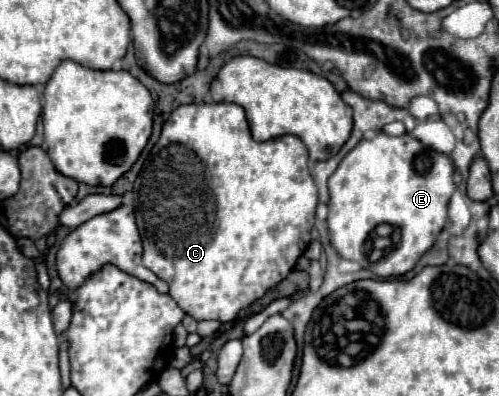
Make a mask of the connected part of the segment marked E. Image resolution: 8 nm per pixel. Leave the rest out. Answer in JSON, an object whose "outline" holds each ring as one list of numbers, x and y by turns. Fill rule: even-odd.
{"outline":[[377,133,373,139,361,139,339,163,335,173,329,177,329,215,327,215,327,225,329,225,329,239,331,245,337,249,337,253,343,259,353,259,361,265,367,265,363,269,369,269,377,273,379,277,385,277,385,259,389,257,389,271,387,277,397,277,415,267,419,257,435,243,437,235,447,223,447,203,455,191,453,185,453,163,449,157,443,153,433,153,425,149,415,137,409,133,401,137,391,137,385,133],[379,223,389,223,393,227,399,227,399,241,391,245,391,249,381,251,379,259,371,259,363,243,367,243,369,233,379,225]]}

